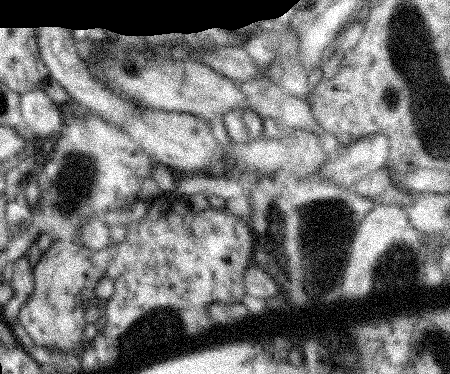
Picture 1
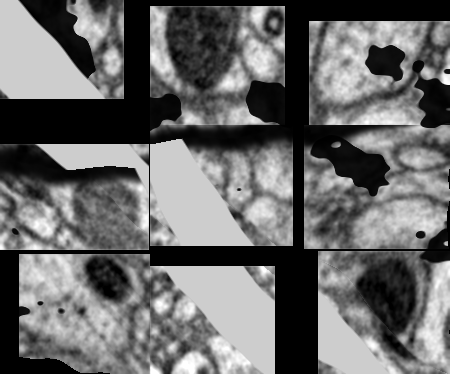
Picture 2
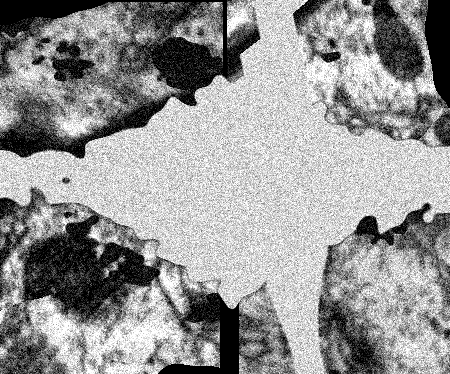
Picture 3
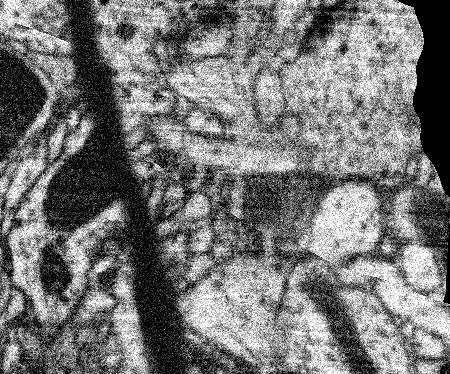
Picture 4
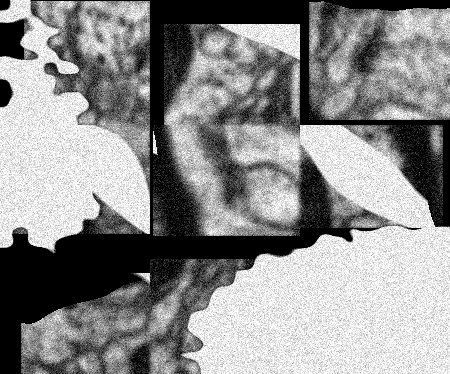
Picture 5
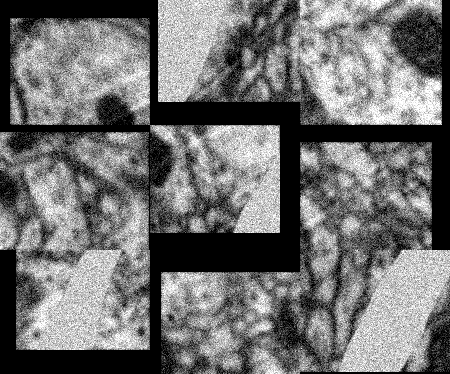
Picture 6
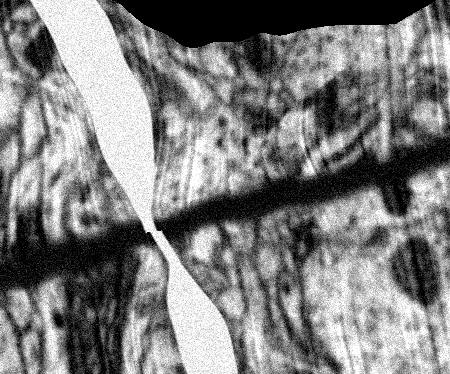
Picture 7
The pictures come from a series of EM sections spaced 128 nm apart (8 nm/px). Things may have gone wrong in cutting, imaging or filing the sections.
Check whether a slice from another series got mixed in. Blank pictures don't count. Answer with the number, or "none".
2

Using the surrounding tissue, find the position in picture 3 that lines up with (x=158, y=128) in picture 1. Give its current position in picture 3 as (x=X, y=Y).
(x=96, y=116)

